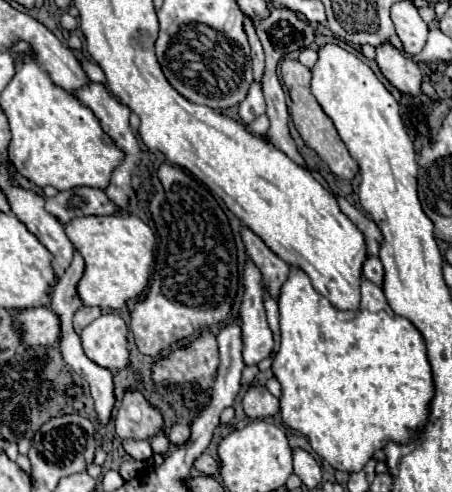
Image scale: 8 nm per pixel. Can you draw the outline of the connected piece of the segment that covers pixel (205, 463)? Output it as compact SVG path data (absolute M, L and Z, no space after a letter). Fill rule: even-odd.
M202 453L200 457L194 459L194 467L204 473L204 475L216 475L218 473L218 463L216 459L212 459L208 453Z

